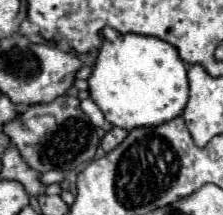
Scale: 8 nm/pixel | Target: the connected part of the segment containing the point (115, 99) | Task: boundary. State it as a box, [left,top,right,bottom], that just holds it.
[89,28,189,128]

